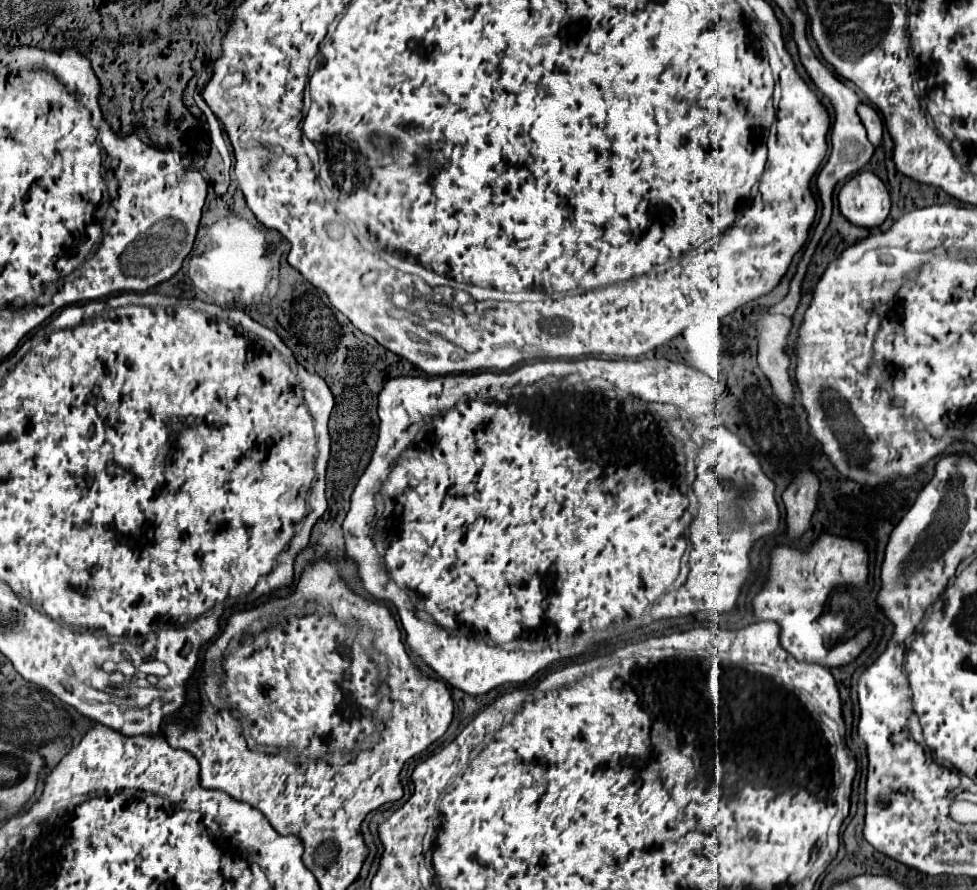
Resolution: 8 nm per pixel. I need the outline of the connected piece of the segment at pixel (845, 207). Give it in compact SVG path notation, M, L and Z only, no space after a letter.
M860 171L848 179L838 193L840 213L854 225L878 227L890 211L890 195L886 185L872 171Z

